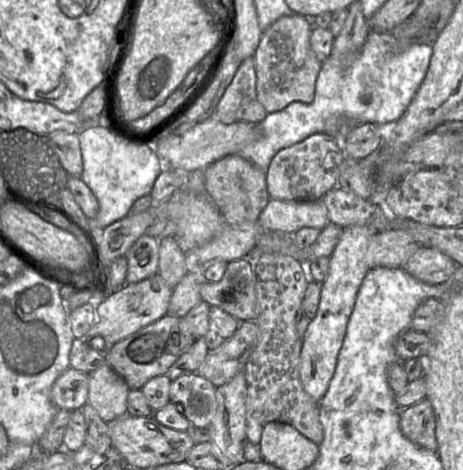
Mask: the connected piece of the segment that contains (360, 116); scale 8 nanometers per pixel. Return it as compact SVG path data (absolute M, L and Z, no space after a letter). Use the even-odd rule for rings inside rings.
M371 31L358 54L347 68L343 68L340 58L328 57L322 62L315 84L314 99L310 104L292 102L284 109L268 113L258 125L259 138L241 149L237 155L267 171L273 157L281 150L290 147L307 137L324 131L326 120L333 115L344 115L359 124L376 125L397 121L405 112L423 82L433 53L432 44L399 42L389 32Z

